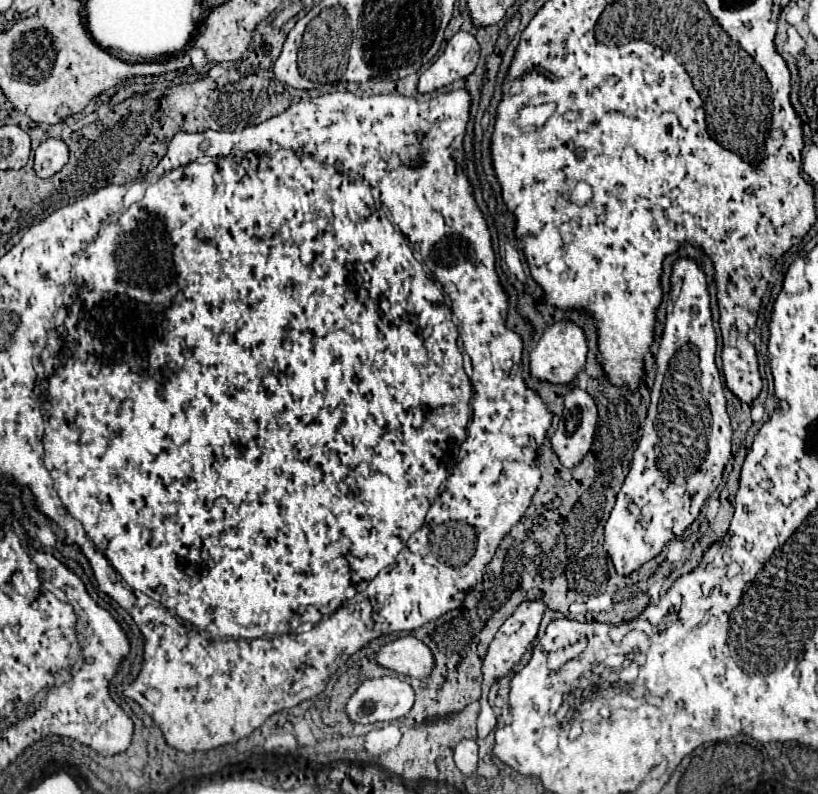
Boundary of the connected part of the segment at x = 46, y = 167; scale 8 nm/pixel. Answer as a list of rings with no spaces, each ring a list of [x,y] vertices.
[[[46,138],[34,152],[34,172],[40,178],[54,176],[68,162],[68,146],[64,140]]]

